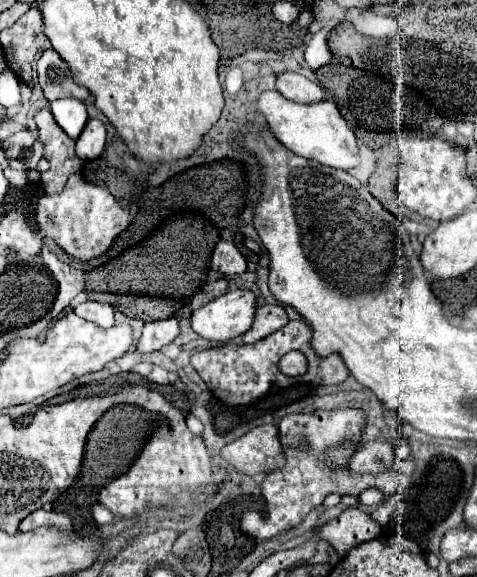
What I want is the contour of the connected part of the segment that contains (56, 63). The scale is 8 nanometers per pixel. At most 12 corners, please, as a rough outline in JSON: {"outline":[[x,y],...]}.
{"outline":[[52,48],[38,60],[38,80],[48,102],[86,100],[68,64]]}

